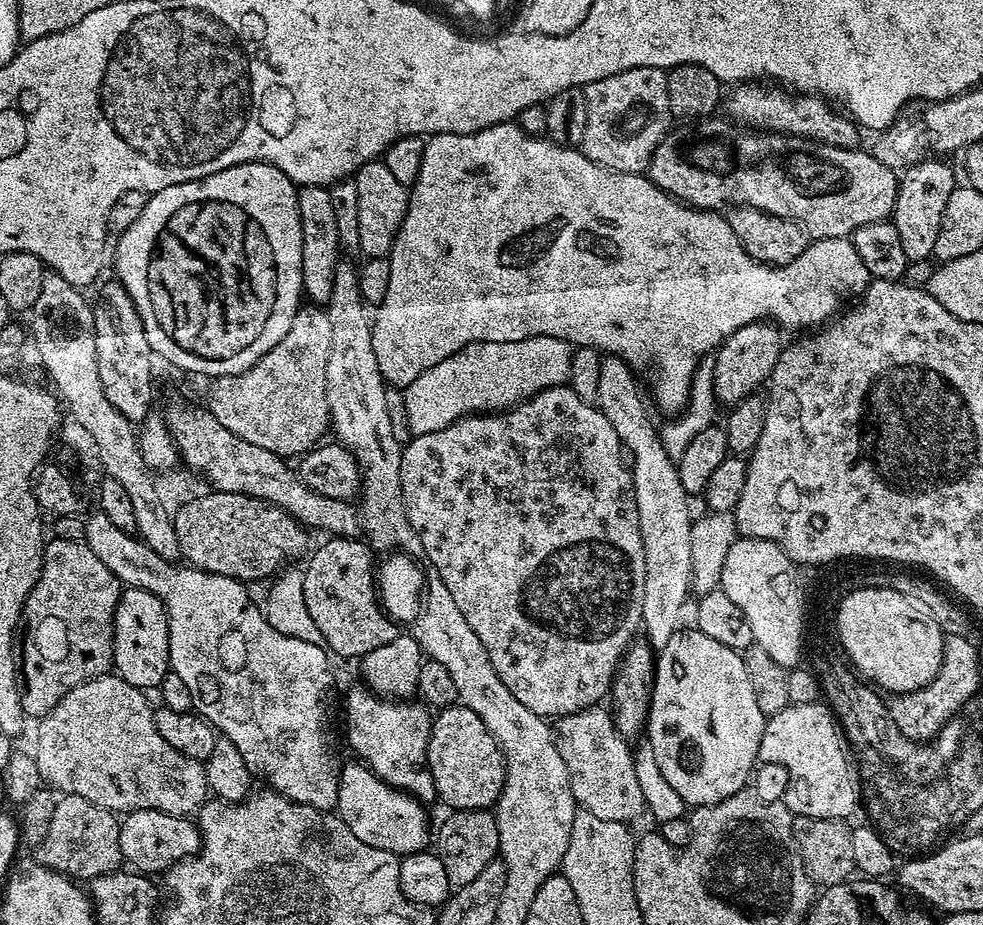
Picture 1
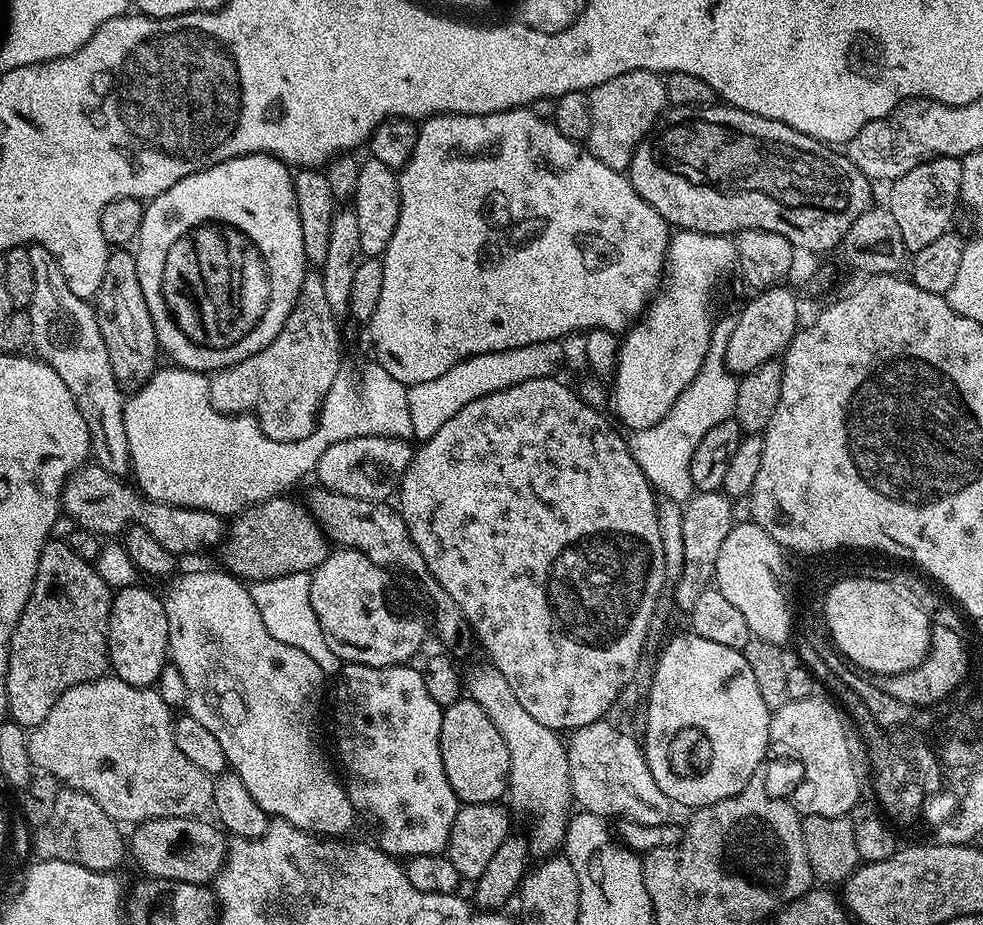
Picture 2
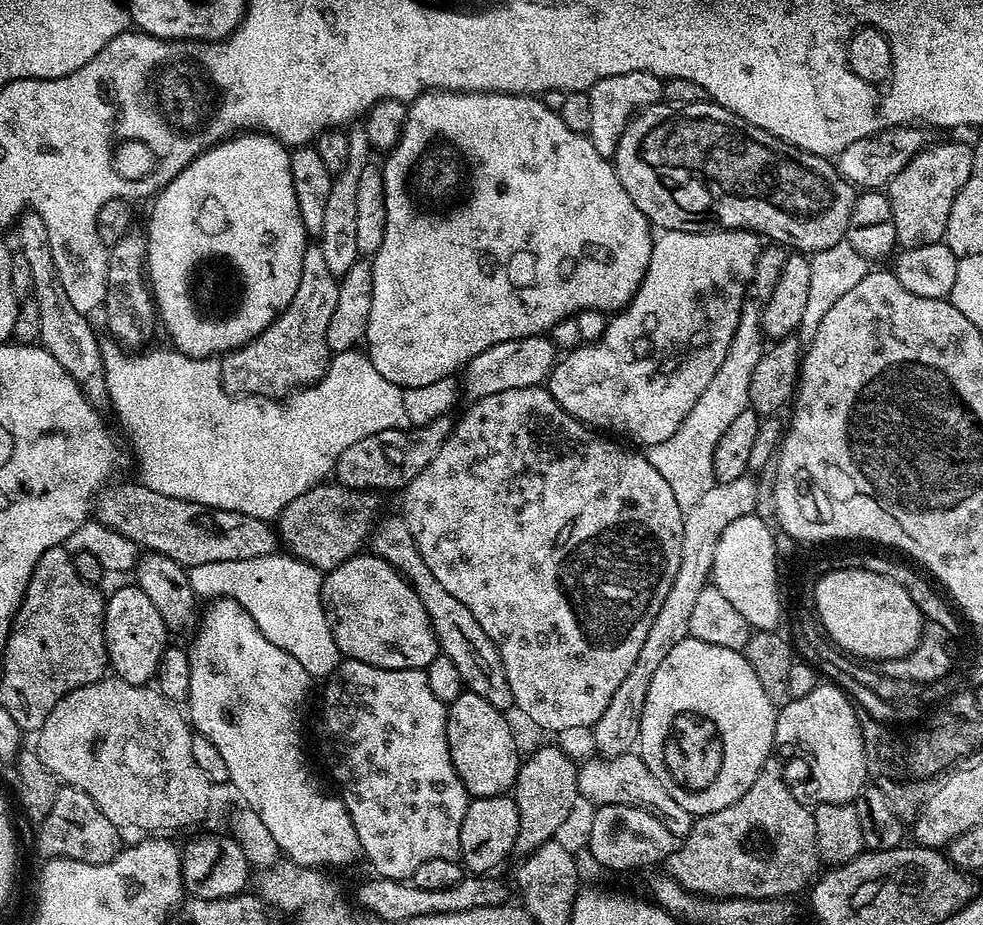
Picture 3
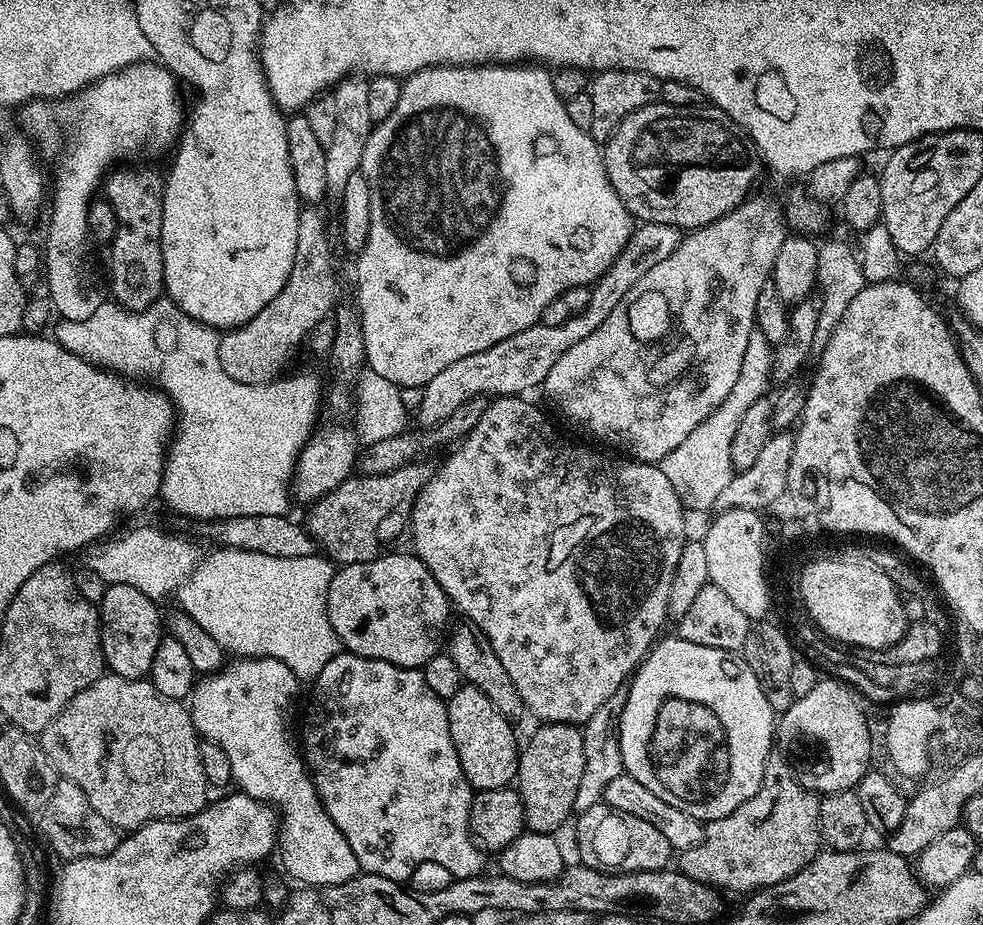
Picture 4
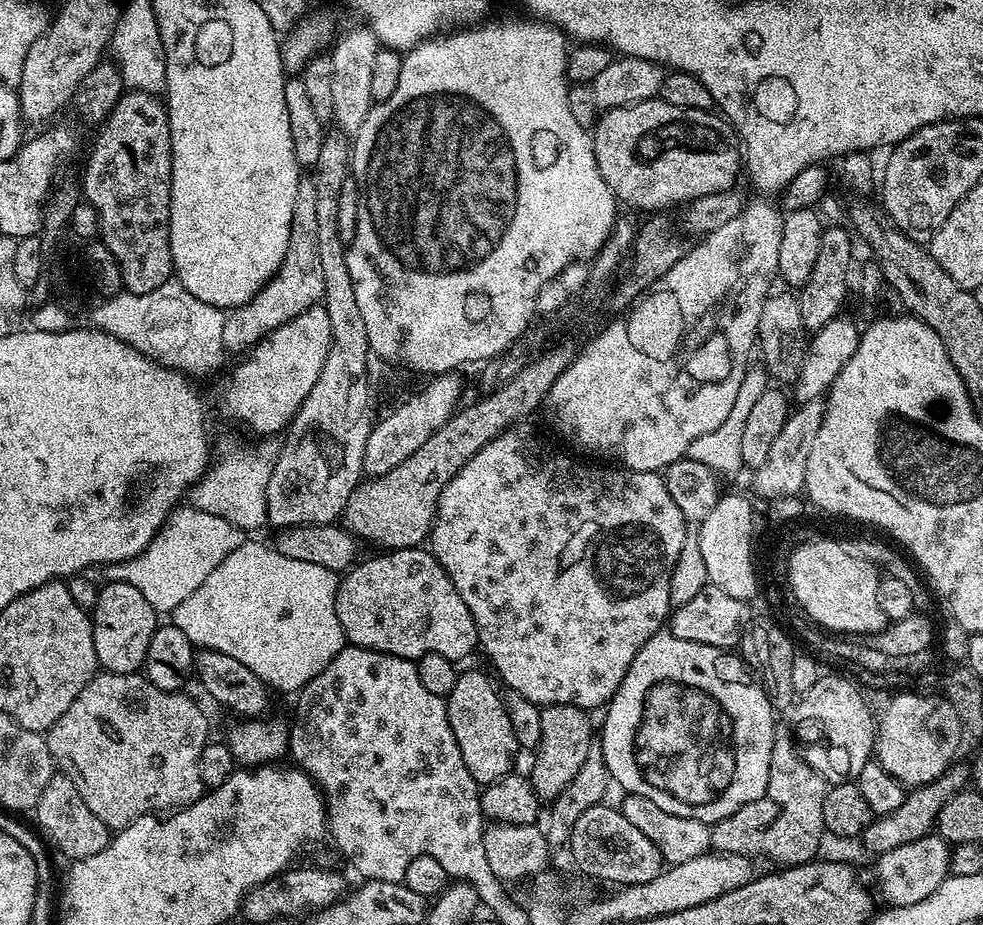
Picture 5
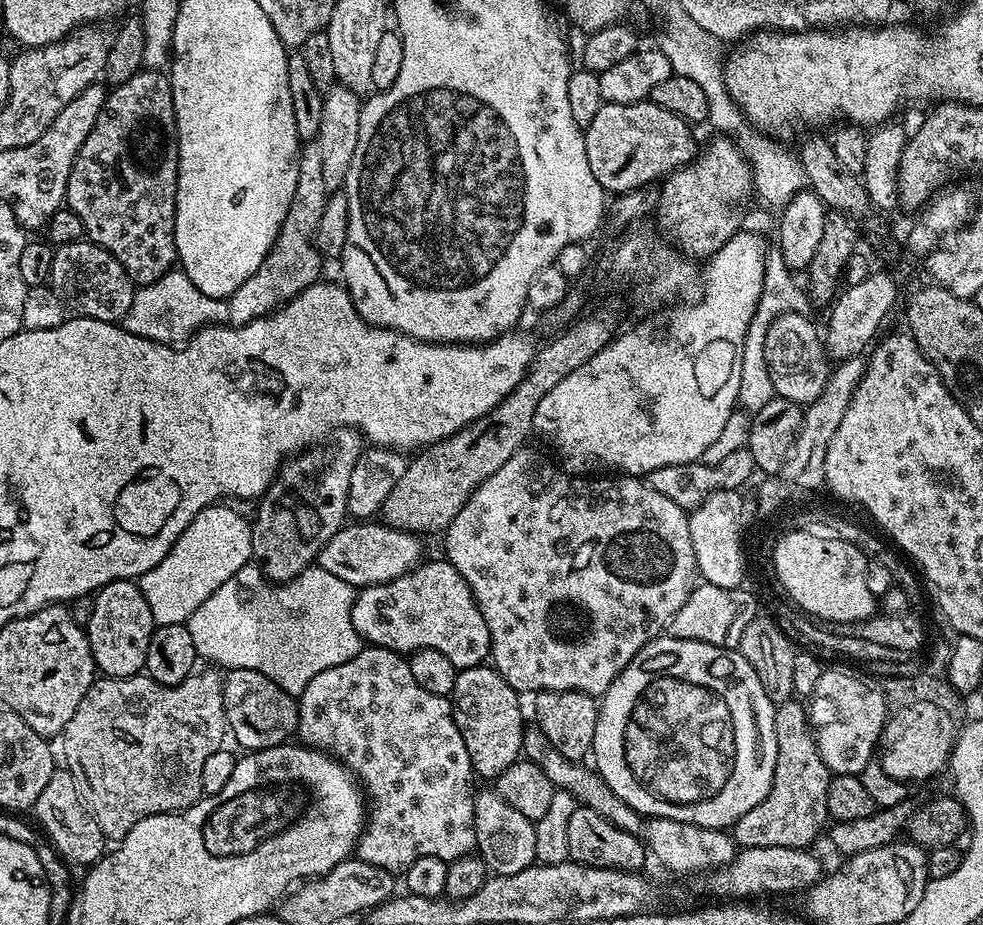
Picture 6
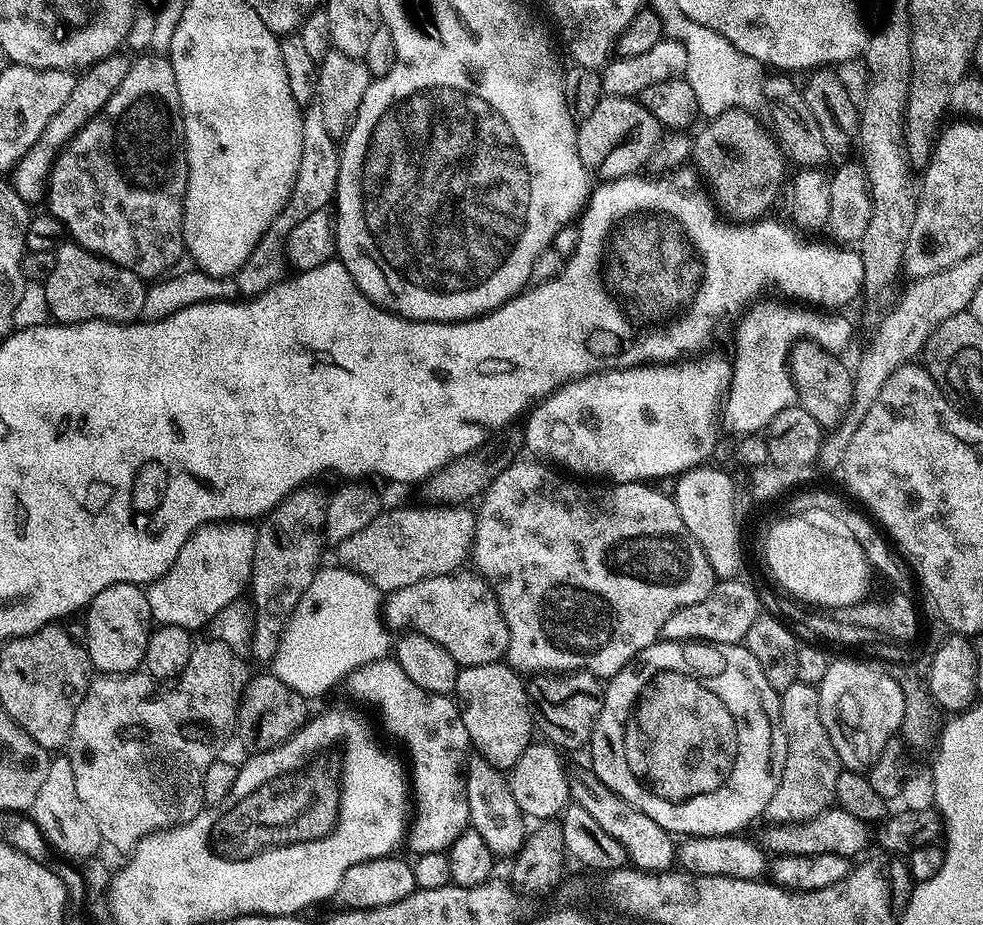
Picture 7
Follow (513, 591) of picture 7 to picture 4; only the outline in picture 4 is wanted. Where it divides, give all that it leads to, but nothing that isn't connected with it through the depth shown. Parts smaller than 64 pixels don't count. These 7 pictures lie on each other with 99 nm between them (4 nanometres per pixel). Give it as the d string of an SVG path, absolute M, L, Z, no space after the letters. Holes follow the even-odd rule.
M523 395L495 397L486 406L486 412L478 424L451 451L444 465L437 467L426 486L420 489L412 507L410 537L416 547L413 548L414 555L430 570L430 574L434 574L449 601L459 611L461 608L469 616L465 617L476 624L482 634L486 634L490 646L494 646L494 654L498 654L502 666L506 666L510 682L514 682L518 694L522 694L525 709L531 715L533 712L540 722L583 726L588 723L594 710L606 702L606 698L625 687L626 681L639 668L641 660L661 635L660 627L668 612L668 599L672 596L672 579L676 576L676 567L684 552L685 506L659 466L631 458L611 460L592 448L579 448L571 444L566 437L556 433L547 414Z

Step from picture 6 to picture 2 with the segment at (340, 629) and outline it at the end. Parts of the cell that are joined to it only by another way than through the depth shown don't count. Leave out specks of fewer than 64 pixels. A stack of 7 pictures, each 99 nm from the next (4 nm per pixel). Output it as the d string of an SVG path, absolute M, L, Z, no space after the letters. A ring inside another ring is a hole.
M306 572L286 574L269 580L258 580L251 585L254 606L258 606L258 614L262 614L262 622L266 622L266 630L278 638L278 642L286 642L286 646L295 646L309 658L314 658L325 677L332 678L339 673L342 661L334 650L330 650L326 642L326 634L322 634L322 626L318 626L318 618L314 614L314 606L310 606L311 575Z

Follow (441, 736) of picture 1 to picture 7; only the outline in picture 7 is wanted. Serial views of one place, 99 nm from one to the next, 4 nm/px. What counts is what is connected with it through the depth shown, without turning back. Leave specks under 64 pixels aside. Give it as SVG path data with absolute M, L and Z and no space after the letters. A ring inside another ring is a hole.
M507 662L461 667L454 696L460 705L462 726L466 726L468 743L475 755L486 758L490 766L510 770L514 762L522 758L522 750L534 740L532 706L528 703L528 690L521 673Z

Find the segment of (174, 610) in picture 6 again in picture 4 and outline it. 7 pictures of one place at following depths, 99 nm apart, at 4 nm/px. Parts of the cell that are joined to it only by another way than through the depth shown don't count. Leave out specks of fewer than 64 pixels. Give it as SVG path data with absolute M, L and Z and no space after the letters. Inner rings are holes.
M132 528L125 536L111 540L91 545L83 553L83 563L102 577L102 582L134 586L134 590L142 590L142 594L157 602L171 592L173 595L202 559L202 551L190 537L164 528Z

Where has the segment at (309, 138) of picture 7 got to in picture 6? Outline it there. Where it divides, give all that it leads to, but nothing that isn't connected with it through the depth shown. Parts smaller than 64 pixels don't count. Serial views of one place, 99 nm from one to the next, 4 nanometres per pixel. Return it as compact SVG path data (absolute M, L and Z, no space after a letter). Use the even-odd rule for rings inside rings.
M315 142L305 143L298 157L298 182L294 186L294 198L290 198L290 210L286 210L282 230L278 230L278 238L274 246L270 246L262 266L258 266L258 270L254 270L254 274L250 274L250 278L246 278L246 282L242 282L242 286L238 286L238 290L228 297L229 325L249 324L252 320L269 315L321 279L322 257L316 249L316 231L329 195L323 181L318 146Z

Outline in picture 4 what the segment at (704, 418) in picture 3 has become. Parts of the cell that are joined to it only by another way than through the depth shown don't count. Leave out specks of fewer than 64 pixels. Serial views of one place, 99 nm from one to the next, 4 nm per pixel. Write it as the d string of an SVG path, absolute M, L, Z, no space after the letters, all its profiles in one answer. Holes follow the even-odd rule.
M759 330L750 334L750 342L746 342L746 354L742 358L742 370L738 370L738 382L734 382L734 390L724 399L721 408L716 409L702 426L697 426L692 433L682 442L682 446L670 450L664 460L659 461L659 468L670 486L678 494L678 498L685 509L704 512L715 505L718 494L730 486L734 469L730 462L730 446L734 443L734 433L742 423L742 417L758 398L762 398L769 391L768 384L773 383L772 354L774 345L767 340L764 333Z

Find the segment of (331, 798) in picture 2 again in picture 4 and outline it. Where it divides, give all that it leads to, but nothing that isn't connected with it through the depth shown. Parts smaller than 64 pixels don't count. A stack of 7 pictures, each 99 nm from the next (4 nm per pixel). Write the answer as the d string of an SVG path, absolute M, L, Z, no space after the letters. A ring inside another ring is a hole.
M236 658L225 663L219 672L205 675L193 687L190 693L190 711L197 733L203 739L226 750L235 787L250 798L270 804L276 809L278 856L280 852L280 860L284 863L285 870L297 880L297 885L321 888L350 882L354 877L361 875L362 869L358 858L354 858L354 850L350 850L350 842L346 842L342 830L334 826L330 814L324 809L316 787L312 785L312 777L308 775L308 765L305 764L298 747L294 724L292 728L292 715L296 712L296 695L299 694L300 688L302 682L294 674L294 670L290 670L290 666L278 662L276 658Z

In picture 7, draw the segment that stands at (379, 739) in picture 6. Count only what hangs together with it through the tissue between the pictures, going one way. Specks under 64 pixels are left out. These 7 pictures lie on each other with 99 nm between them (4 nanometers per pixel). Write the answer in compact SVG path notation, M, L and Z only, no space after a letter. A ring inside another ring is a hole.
M385 658L372 662L366 662L365 665L358 666L346 677L346 685L348 684L348 692L356 700L361 700L364 704L376 704L376 708L380 711L380 724L393 736L396 740L404 743L404 748L408 751L408 764L412 767L410 770L410 800L414 805L416 803L416 813L411 813L410 823L406 828L406 846L412 851L412 854L421 852L444 852L454 843L462 833L469 831L468 823L468 803L466 802L466 786L464 785L464 774L466 771L466 761L470 755L470 745L468 743L468 735L466 734L466 726L462 726L462 718L460 717L460 705L452 696L443 696L442 694L430 694L430 690L422 690L422 686L417 686L411 678L406 675L406 670L402 670L402 666L398 666L398 662L394 658Z

